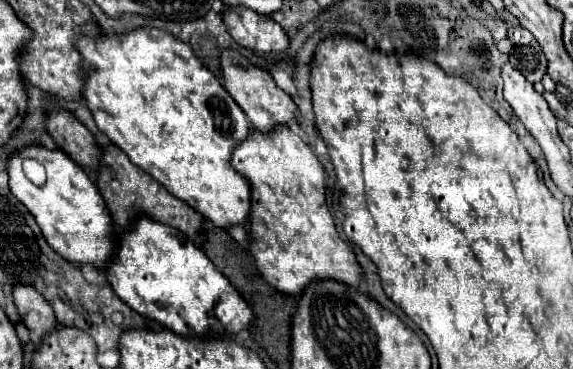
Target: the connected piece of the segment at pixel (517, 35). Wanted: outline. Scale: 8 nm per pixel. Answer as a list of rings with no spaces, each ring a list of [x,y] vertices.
[[[522,26],[508,28],[508,40],[512,42],[510,64],[518,68],[530,82],[542,80],[546,74],[546,58],[540,44]]]

